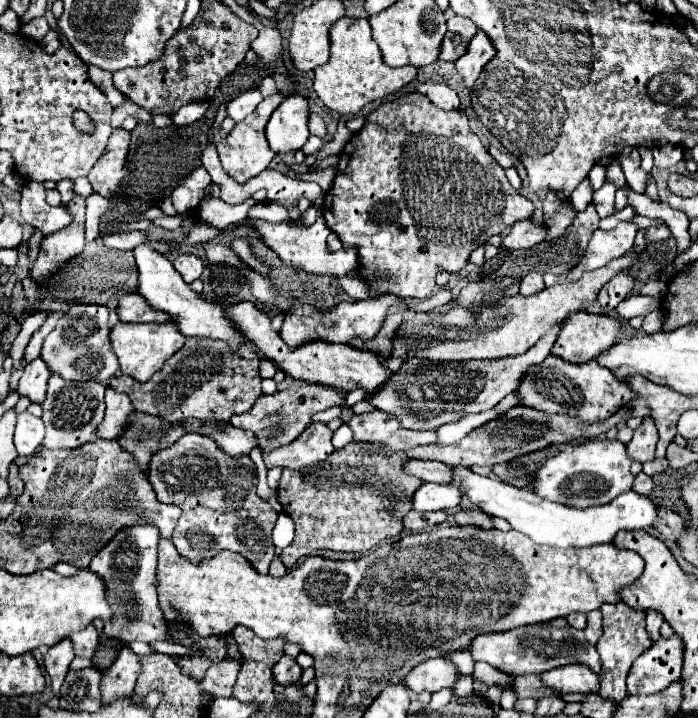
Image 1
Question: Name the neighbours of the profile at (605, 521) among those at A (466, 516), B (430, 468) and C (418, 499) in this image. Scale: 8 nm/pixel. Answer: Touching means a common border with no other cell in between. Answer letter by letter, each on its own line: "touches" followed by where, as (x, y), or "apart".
A: touches (483, 511)
B: touches (450, 473)
C: touches (462, 492)

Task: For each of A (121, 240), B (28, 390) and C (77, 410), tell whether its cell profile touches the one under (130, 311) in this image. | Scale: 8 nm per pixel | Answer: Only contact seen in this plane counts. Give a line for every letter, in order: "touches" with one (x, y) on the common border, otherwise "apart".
A: apart
B: apart
C: apart

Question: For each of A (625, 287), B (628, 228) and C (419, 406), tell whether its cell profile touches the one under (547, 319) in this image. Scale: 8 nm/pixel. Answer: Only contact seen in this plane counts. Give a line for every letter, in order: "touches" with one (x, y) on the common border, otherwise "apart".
A: touches (607, 281)
B: touches (599, 267)
C: touches (486, 359)

